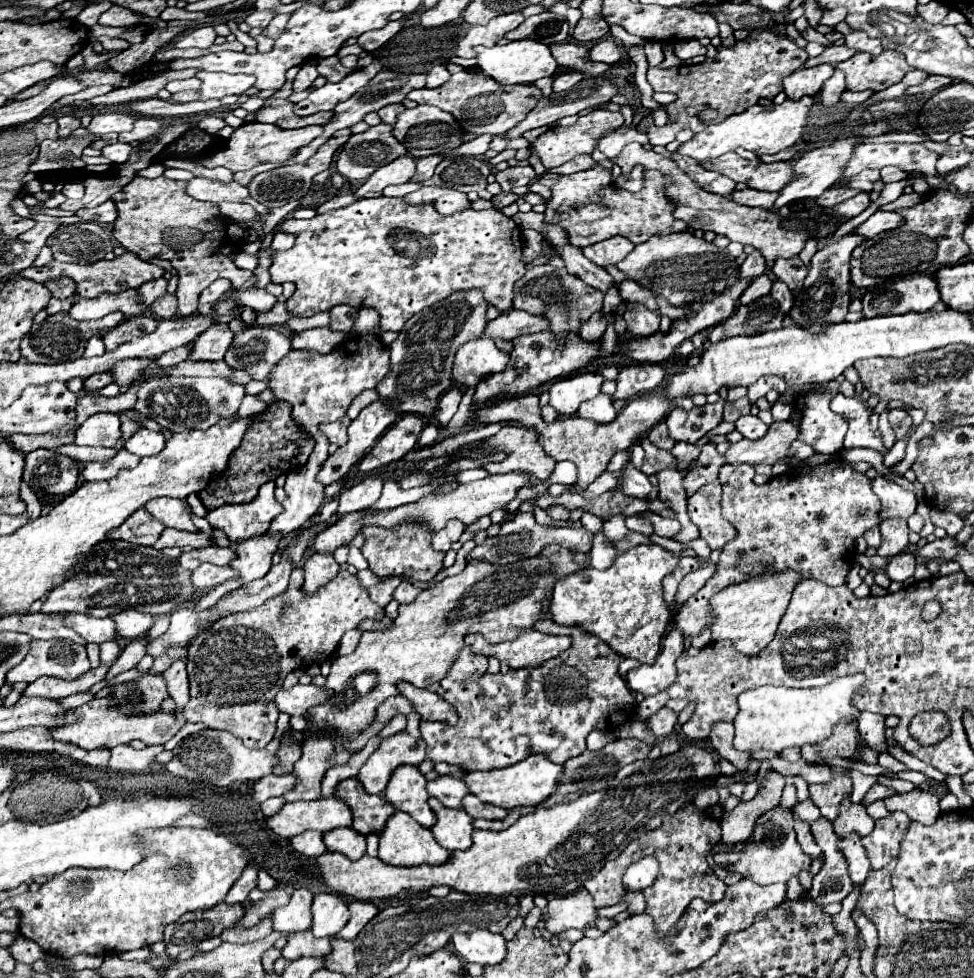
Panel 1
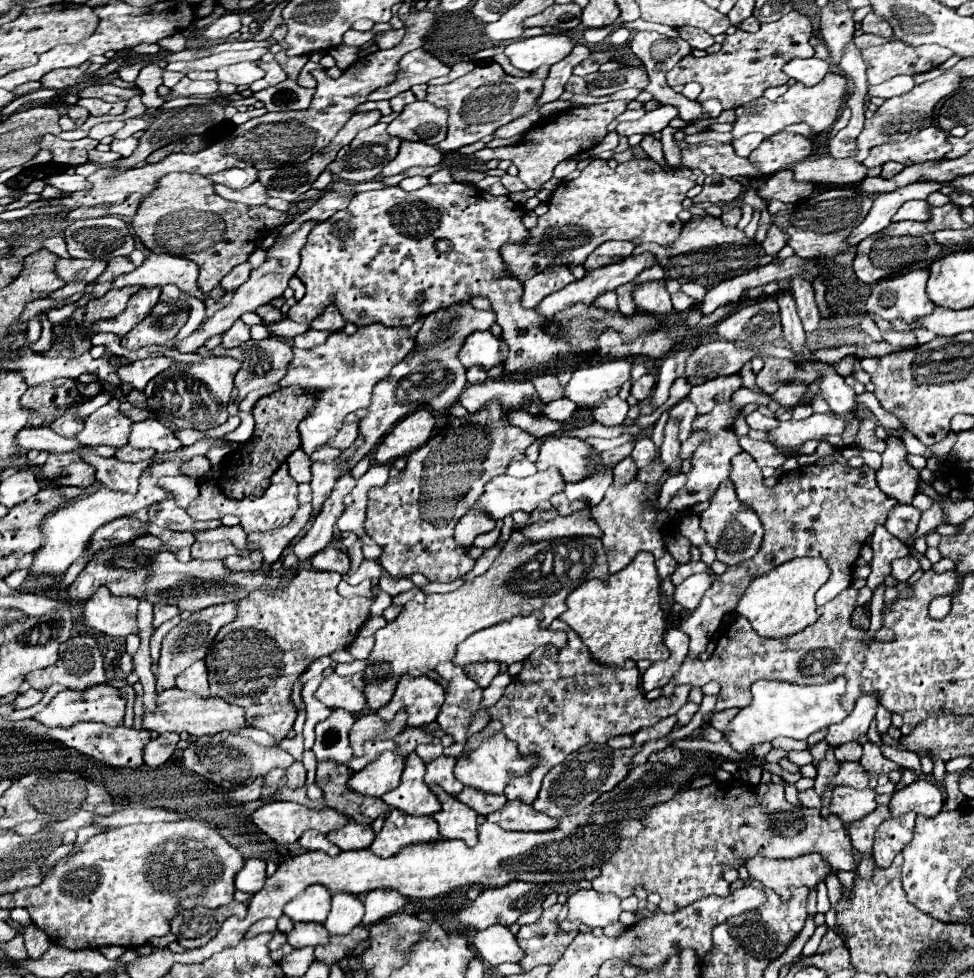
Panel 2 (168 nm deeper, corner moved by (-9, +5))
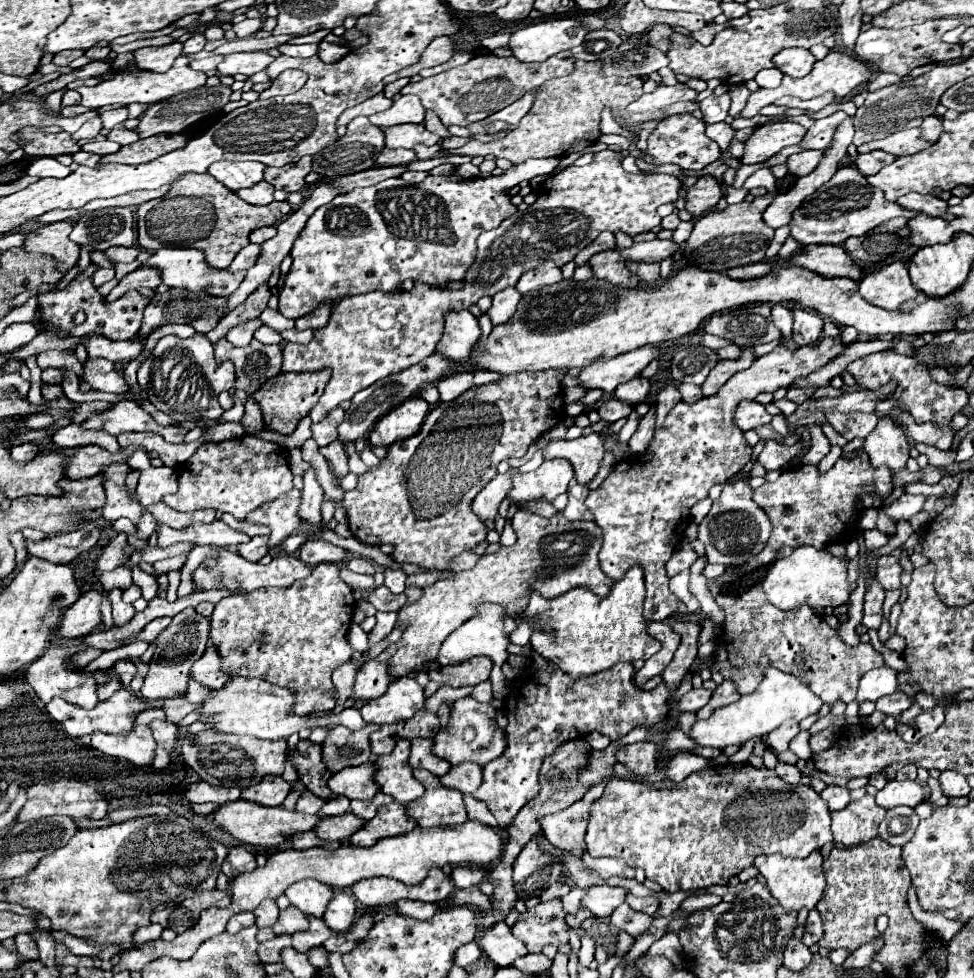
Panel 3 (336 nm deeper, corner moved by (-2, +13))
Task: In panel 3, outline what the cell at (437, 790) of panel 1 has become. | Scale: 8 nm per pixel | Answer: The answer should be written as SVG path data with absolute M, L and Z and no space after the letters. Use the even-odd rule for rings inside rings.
M411 740L411 756L409 756L409 766L415 768L425 768L435 776L445 776L449 772L449 762L437 758L433 754L433 740Z

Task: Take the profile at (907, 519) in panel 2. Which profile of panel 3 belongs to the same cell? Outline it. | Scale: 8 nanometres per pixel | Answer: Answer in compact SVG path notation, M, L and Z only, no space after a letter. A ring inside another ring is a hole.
M903 494L901 498L893 500L889 506L883 506L883 512L887 514L887 518L891 518L893 522L901 522L901 520L911 520L917 512L923 510L925 504L925 496L913 496L913 494Z

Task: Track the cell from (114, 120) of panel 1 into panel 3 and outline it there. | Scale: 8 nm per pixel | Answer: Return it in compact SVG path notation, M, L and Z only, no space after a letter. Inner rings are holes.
M95 116L95 118L87 120L87 122L73 134L73 138L75 138L75 140L81 140L81 138L93 138L93 136L97 136L97 134L101 132L101 128L103 128L101 118Z

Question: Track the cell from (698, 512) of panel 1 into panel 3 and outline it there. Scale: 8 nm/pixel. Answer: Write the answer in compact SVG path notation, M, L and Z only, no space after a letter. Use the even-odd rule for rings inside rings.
M727 482L723 484L721 496L713 502L711 512L699 524L699 540L705 544L707 560L711 564L739 566L751 556L759 554L769 538L771 522L767 514L751 500L751 486L747 482Z

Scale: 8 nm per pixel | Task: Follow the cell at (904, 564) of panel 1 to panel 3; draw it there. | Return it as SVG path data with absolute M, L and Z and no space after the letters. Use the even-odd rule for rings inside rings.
M881 556L881 560L877 560L877 580L885 590L901 588L901 574L903 574L903 568L899 564L899 558Z

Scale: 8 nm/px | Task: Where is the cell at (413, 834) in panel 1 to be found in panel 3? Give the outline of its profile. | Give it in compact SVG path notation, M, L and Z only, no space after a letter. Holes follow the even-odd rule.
M391 802L381 806L377 810L377 816L365 822L363 828L349 838L349 842L355 846L373 846L375 840L379 838L405 834L405 832L411 832L413 828L417 828L417 822L407 814L405 806Z

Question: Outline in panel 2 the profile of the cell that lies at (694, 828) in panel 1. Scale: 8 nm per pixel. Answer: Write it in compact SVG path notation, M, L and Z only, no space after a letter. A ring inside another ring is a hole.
M732 778L728 782L712 782L704 788L690 790L682 788L674 794L672 800L652 806L652 810L642 818L644 830L634 838L620 840L620 848L610 856L610 860L602 866L602 876L592 880L592 888L600 894L616 894L618 898L628 898L634 894L636 886L644 886L648 892L658 892L662 898L672 898L678 908L684 908L698 898L716 894L728 896L728 882L722 878L724 868L732 868L736 862L736 870L746 864L748 858L760 854L766 858L798 858L802 854L820 854L834 870L854 870L854 850L848 844L846 826L836 814L822 816L816 808L806 808L802 804L792 806L784 798L782 784L770 784L768 792L762 796L762 804L758 802L758 790Z

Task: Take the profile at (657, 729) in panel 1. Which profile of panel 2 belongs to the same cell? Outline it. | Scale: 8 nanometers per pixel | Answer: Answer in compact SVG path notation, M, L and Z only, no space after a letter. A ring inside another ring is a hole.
M694 702L684 704L684 706L678 710L678 714L676 714L676 716L678 716L678 724L680 724L680 726L688 724L696 712L698 712L698 704L694 704Z

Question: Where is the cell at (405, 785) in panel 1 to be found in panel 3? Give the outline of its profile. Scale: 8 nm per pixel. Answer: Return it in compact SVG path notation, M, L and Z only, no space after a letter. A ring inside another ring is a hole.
M399 740L389 756L379 756L375 762L379 768L375 780L381 786L381 792L393 796L395 802L403 806L415 802L425 794L425 786L421 786L415 780L413 770L409 768L409 752L411 752L411 742Z

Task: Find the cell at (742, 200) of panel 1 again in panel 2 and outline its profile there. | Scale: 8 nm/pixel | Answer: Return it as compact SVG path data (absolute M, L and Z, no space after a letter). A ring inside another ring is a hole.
M784 168L764 180L764 186L758 188L758 194L764 200L782 200L782 202L798 202L802 198L808 198L814 194L812 182L798 182L794 180L794 172L790 168Z

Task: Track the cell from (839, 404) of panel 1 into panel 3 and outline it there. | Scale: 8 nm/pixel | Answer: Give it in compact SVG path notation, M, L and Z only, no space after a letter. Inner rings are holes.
M775 304L773 306L773 324L781 330L785 340L791 340L791 328L793 328L793 314L785 304Z

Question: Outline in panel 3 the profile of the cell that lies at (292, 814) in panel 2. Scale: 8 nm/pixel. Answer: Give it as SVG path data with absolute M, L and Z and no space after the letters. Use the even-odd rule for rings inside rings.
M235 800L229 804L221 804L219 810L215 810L215 820L237 840L263 846L263 848L277 848L287 838L291 838L295 832L307 832L313 830L315 824L321 820L317 814L303 814L297 810L287 810L285 806L273 806L265 808L263 804L253 804L249 800Z

